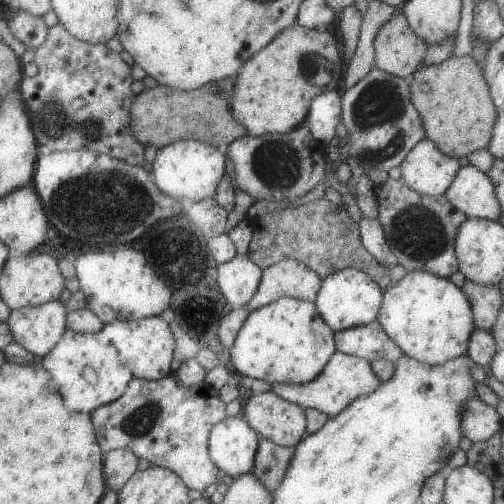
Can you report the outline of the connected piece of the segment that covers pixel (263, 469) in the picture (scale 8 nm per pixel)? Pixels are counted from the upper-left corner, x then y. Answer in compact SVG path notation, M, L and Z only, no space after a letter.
M261 437L253 473L272 494L282 482L294 453L295 447L283 447Z

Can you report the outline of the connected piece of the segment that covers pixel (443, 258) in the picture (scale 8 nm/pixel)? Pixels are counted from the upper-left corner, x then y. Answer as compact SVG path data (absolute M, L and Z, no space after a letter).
M389 178L376 190L376 196L379 210L377 219L384 227L392 252L407 272L426 271L447 279L458 272L455 240L460 225L468 218L446 198L445 194L420 194L413 191L404 179Z

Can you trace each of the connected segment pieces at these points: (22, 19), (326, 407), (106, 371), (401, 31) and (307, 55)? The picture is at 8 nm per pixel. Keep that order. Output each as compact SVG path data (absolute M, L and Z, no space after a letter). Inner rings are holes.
M15 5L4 9L4 12L9 14L7 15L8 17L10 16L10 20L7 20L7 25L16 39L33 50L44 44L49 28L42 17L31 15L29 12L20 10Z
M337 350L314 380L301 385L273 383L272 391L284 400L299 404L303 409L316 409L335 417L357 398L376 392L382 383L383 381L375 375L371 361Z
M67 330L54 345L54 348L43 356L42 365L51 374L52 384L48 384L62 395L64 407L70 411L80 411L91 414L98 407L110 404L118 400L128 388L129 382L135 377L122 359L118 358L118 352L110 344L102 332L77 333ZM90 366L96 371L97 380L89 382L84 378L84 368Z
M398 12L375 38L375 66L391 75L410 79L422 65L429 45L418 38L406 15Z
M297 22L291 25L288 25L282 32L278 33L278 36L267 44L264 48L261 48L256 54L253 54L241 68L239 74L235 77L235 87L233 92L232 99L232 110L234 118L240 123L243 124L250 135L253 137L259 137L265 134L270 133L289 133L293 131L296 127L300 126L304 121L307 120L307 114L309 113L310 103L314 100L315 96L319 94L337 89L341 84L342 80L345 77L345 69L347 68L345 59L342 57L342 54L338 56L338 42L336 38L329 31L318 28L318 29L309 29L303 26L300 26Z

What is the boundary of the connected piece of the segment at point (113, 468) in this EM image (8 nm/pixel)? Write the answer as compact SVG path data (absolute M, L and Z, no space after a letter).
M114 449L104 454L103 467L107 488L117 493L138 471L138 457L130 449Z

